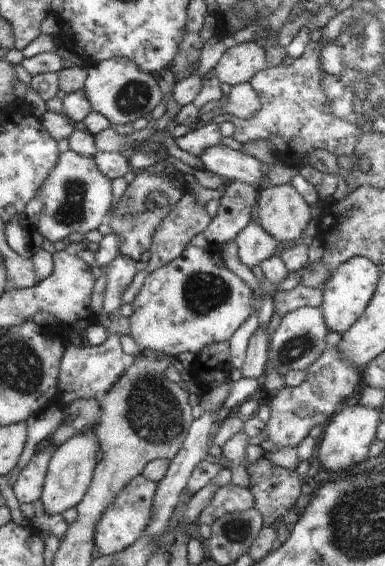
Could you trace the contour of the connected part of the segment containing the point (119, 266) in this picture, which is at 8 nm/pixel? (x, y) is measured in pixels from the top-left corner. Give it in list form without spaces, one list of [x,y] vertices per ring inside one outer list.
[[[119,254],[115,260],[106,267],[106,272],[108,282],[101,312],[109,312],[109,316],[111,317],[113,311],[119,308],[123,293],[134,279],[136,262],[123,254]]]

